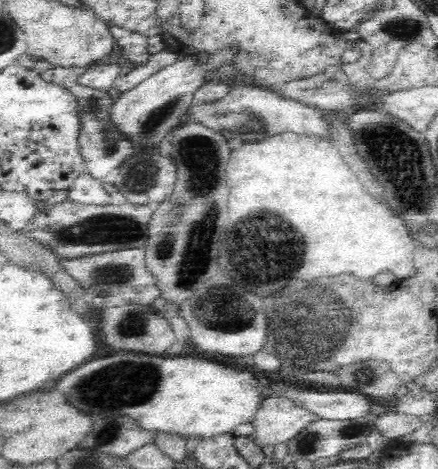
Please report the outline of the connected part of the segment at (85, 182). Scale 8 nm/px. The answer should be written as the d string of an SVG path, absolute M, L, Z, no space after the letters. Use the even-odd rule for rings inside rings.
M88 171L81 174L70 186L69 198L80 204L94 206L112 205L112 194L102 187L103 180L94 178Z

